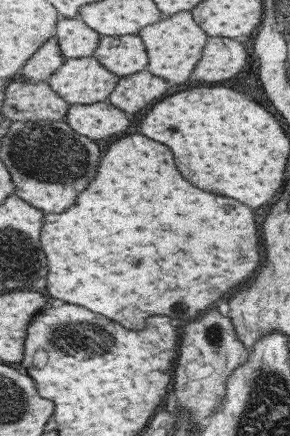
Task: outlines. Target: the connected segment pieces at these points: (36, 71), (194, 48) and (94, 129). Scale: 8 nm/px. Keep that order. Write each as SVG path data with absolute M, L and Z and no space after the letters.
M57 38L46 39L46 42L40 46L30 57L30 60L22 66L19 77L30 80L32 83L42 82L49 79L57 68L66 62L65 56L60 50Z
M187 10L165 16L161 21L145 26L138 35L148 55L147 69L170 84L188 84L194 67L202 58L202 49L209 37L197 22L194 22L191 11Z
M108 101L69 105L68 126L92 140L108 140L122 136L130 126L131 117Z

